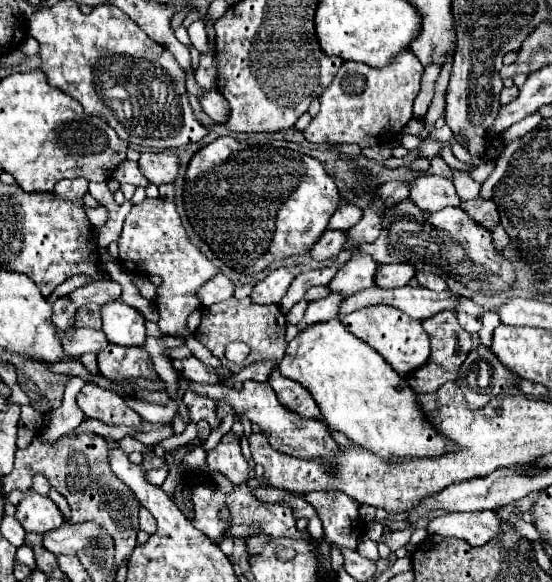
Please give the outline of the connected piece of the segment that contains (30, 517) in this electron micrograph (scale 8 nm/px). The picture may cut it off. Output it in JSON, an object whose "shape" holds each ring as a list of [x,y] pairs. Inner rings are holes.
{"shape":[[[34,488],[24,490],[24,500],[18,504],[16,518],[26,532],[48,532],[64,523],[60,508],[44,494],[38,494]]]}

